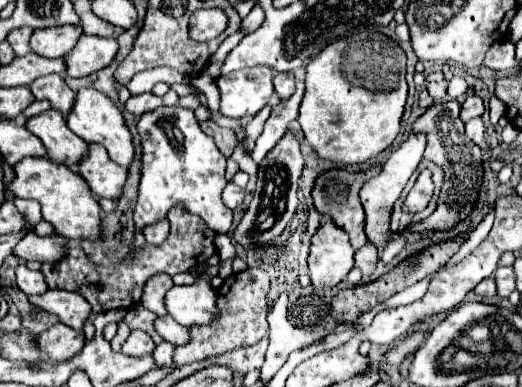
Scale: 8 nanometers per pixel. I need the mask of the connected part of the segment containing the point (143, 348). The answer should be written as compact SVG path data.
M131 331L129 339L121 347L121 353L131 355L131 357L143 357L143 355L153 353L153 351L155 351L153 339L143 331Z

